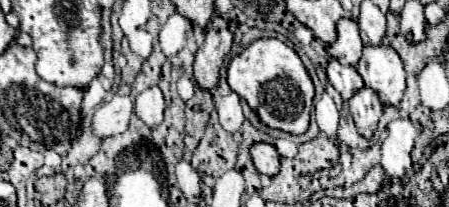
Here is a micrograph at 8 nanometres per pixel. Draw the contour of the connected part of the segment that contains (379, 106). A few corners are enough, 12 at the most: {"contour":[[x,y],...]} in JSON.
{"contour":[[363,87],[347,103],[357,131],[369,139],[383,113],[377,93]]}

